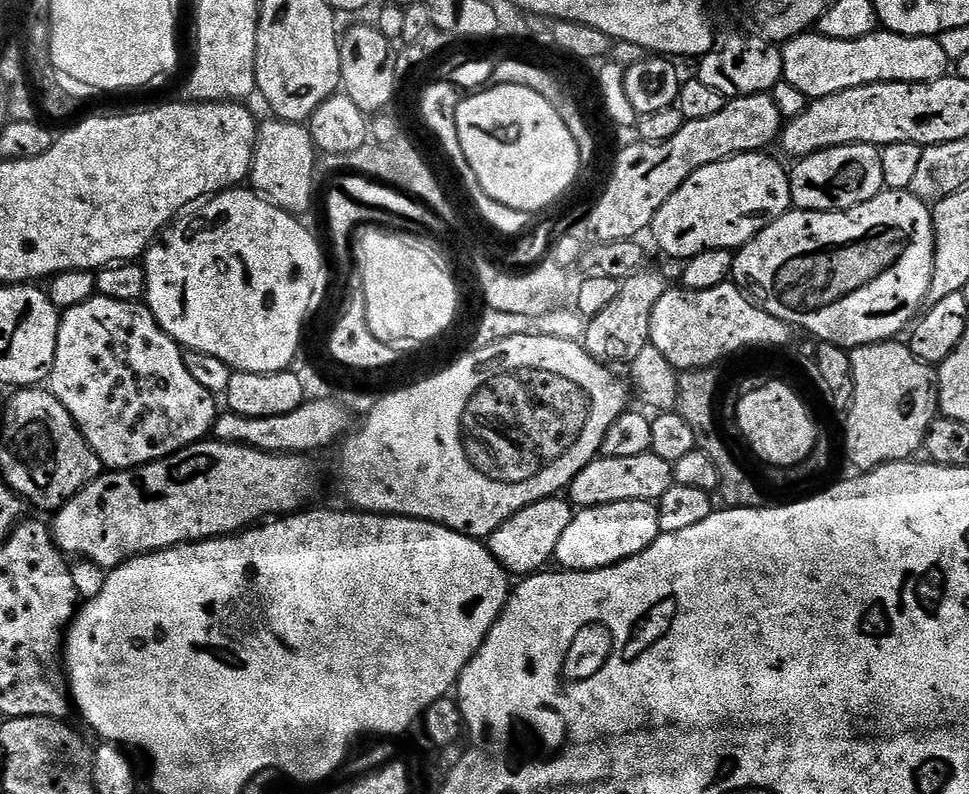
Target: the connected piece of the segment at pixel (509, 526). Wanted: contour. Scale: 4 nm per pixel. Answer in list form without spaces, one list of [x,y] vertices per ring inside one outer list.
[[[553,498],[539,500],[514,514],[498,530],[487,537],[488,549],[495,554],[497,560],[508,569],[513,577],[531,576],[543,569],[547,560],[551,561],[558,550],[558,542],[566,526],[570,526],[574,508],[567,499]]]

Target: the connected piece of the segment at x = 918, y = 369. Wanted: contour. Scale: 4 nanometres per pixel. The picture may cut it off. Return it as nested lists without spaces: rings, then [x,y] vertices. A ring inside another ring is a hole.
[[[900,343],[867,344],[850,352],[854,398],[851,408],[846,412],[848,421],[844,424],[844,452],[857,473],[872,472],[883,464],[912,460],[915,451],[924,444],[928,427],[938,415],[938,376],[933,365],[918,359],[907,343]]]

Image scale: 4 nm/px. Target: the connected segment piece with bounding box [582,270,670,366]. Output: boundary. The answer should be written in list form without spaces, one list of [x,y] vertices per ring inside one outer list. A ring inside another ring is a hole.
[[[641,270],[630,278],[621,280],[614,302],[610,302],[610,306],[606,306],[602,314],[593,316],[587,321],[588,329],[584,332],[582,343],[584,349],[601,364],[631,365],[632,360],[637,358],[642,348],[650,343],[652,338],[650,318],[654,314],[654,306],[658,306],[658,298],[662,298],[662,294],[668,291],[670,284],[669,281],[664,281],[662,273],[648,271]]]

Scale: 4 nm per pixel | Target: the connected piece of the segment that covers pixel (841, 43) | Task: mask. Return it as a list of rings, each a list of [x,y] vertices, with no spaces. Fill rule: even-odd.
[[[877,30],[866,38],[835,40],[819,34],[801,34],[783,45],[783,79],[798,86],[812,100],[867,84],[921,84],[949,75],[950,61],[939,39],[903,36]]]

